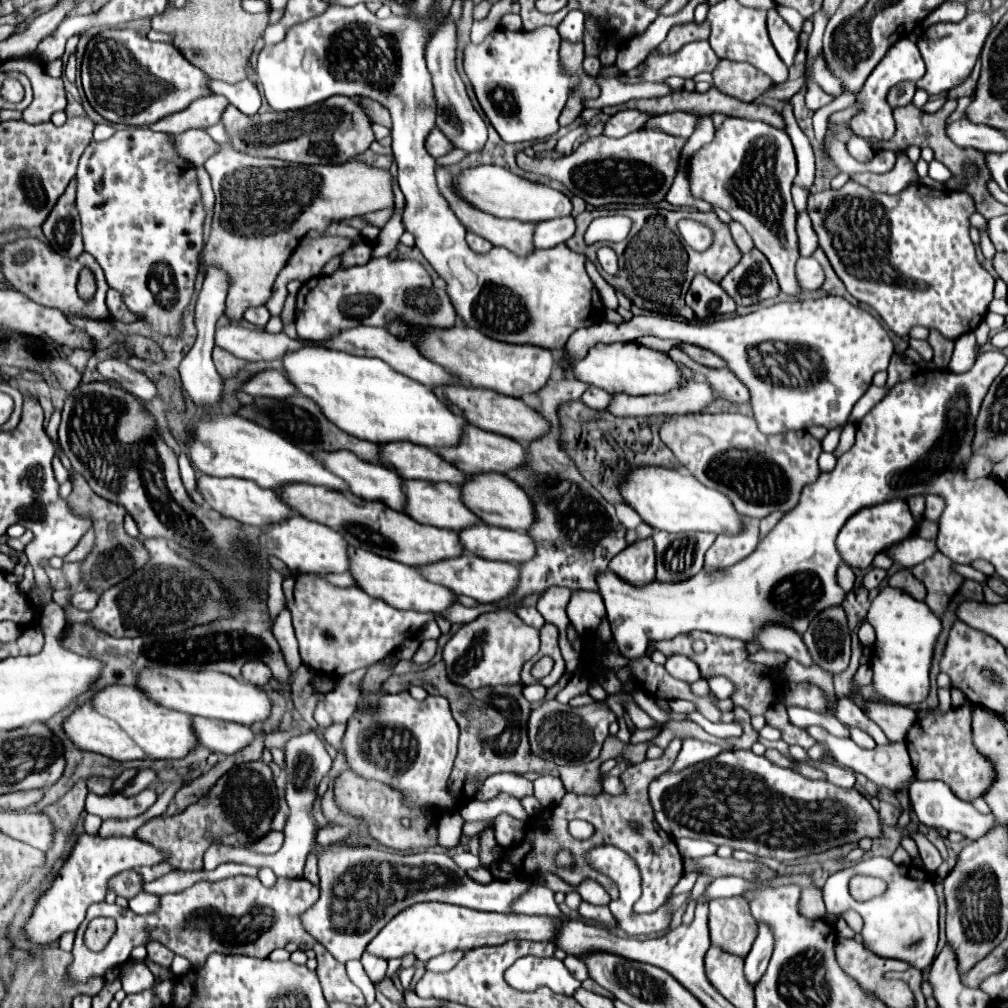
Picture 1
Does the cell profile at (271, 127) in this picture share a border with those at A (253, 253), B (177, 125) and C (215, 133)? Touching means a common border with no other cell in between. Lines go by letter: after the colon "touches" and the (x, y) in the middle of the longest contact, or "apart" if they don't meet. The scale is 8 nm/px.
A: touches (288, 161)
B: touches (223, 112)
C: touches (226, 132)

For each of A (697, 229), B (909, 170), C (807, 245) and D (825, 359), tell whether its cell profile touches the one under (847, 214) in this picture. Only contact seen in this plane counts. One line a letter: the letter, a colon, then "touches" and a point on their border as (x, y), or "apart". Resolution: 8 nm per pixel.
A: apart
B: touches (881, 192)
C: touches (812, 228)
D: touches (881, 322)

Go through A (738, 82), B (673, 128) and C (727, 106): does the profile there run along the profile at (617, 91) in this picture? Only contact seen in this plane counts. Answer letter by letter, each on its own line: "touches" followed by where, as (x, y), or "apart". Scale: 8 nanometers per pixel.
A: apart
B: apart
C: touches (637, 98)

